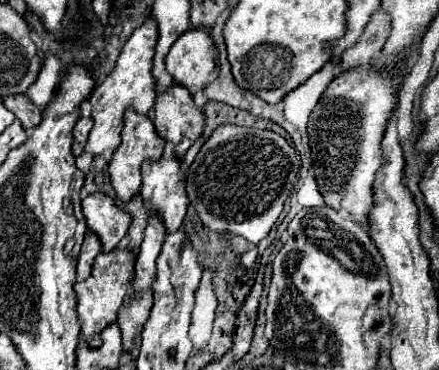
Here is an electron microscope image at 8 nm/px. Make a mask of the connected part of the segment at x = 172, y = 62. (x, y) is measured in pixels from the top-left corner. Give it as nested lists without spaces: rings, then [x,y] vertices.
[[[203,28],[183,32],[171,46],[165,64],[177,84],[189,88],[191,94],[201,92],[219,74],[217,48],[211,32],[203,32]]]

